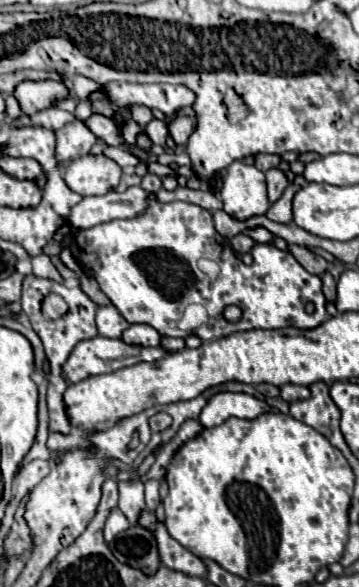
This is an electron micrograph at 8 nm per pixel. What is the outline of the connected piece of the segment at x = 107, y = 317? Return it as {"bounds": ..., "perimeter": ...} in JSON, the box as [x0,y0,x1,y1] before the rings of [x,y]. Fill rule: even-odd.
{"bounds":[96,305,130,339],"perimeter":[[[106,305],[106,307],[98,307],[96,311],[96,327],[98,327],[98,335],[118,339],[122,337],[124,329],[130,327],[130,323],[124,321],[124,317],[120,317],[120,313],[112,309],[112,305]]]}

